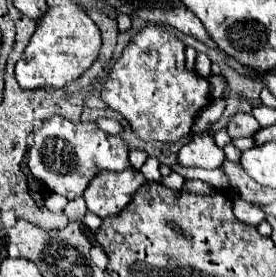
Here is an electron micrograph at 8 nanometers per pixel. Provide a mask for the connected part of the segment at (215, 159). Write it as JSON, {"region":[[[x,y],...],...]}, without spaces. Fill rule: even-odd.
{"region":[[[210,129],[194,133],[192,139],[178,151],[178,161],[184,167],[204,167],[204,169],[218,169],[224,163],[226,155],[216,145],[214,135]]]}

